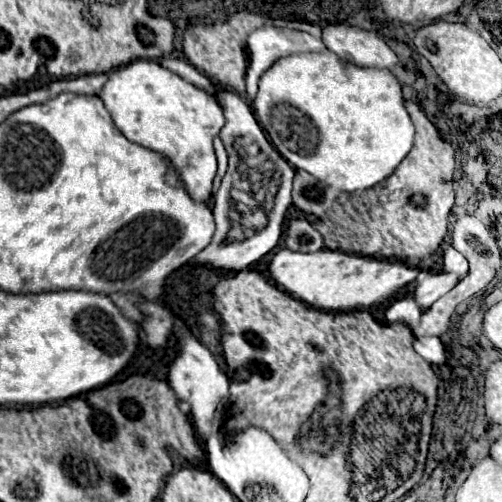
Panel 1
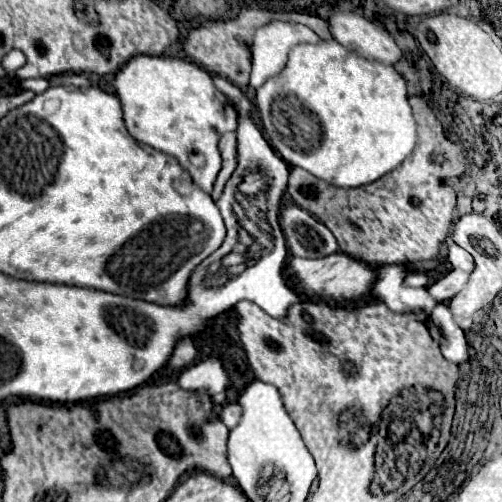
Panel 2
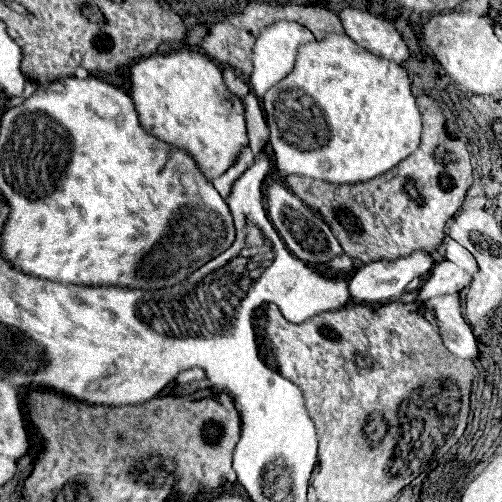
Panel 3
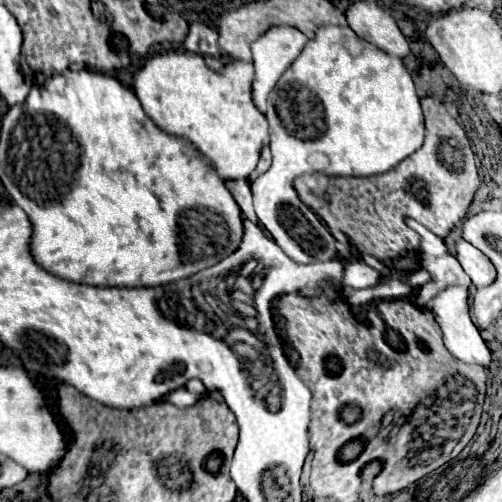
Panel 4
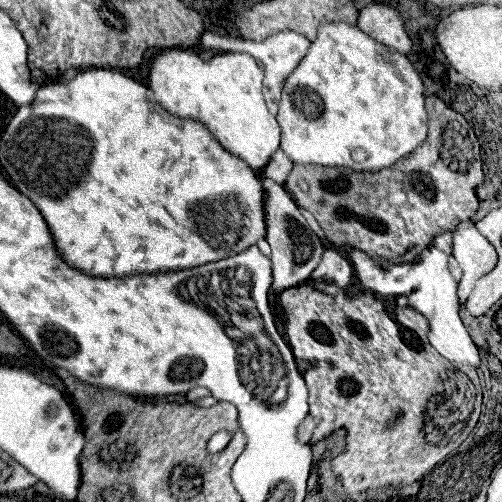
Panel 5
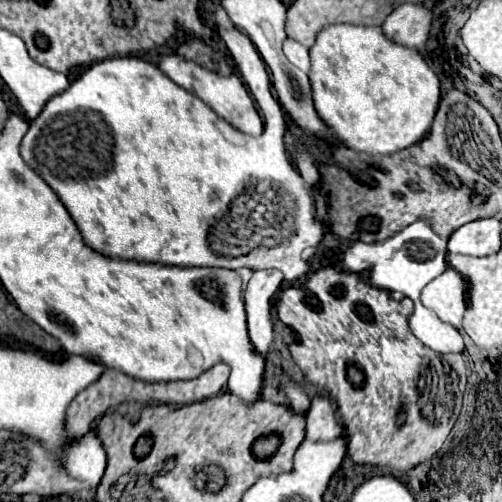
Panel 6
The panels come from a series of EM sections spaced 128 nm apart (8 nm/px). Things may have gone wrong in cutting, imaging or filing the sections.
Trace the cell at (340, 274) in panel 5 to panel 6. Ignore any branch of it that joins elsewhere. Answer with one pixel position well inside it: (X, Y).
(145, 173)

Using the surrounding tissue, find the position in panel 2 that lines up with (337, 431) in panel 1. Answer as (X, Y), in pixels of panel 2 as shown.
(337, 432)

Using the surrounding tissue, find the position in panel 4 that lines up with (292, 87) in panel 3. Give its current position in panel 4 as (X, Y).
(287, 86)

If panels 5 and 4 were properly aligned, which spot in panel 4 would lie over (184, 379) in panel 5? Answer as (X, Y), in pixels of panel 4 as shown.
(180, 379)

